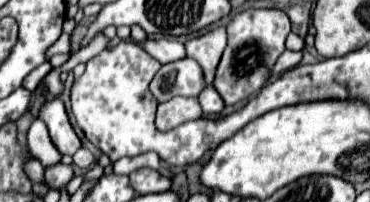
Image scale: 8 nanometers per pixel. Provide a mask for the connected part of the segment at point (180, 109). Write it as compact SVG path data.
M176 96L170 98L168 102L158 104L158 114L156 114L156 128L160 132L172 130L180 126L182 122L196 120L202 116L202 108L198 104L198 98L186 98L186 96Z

